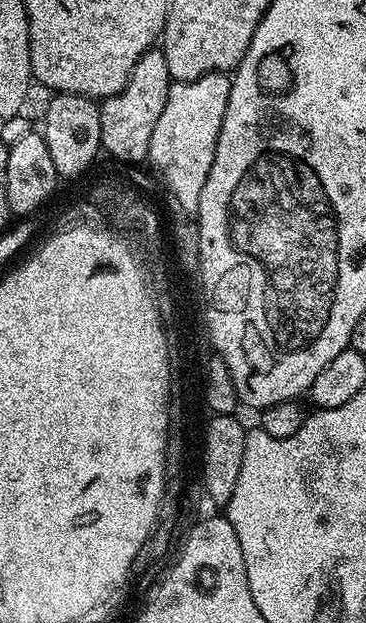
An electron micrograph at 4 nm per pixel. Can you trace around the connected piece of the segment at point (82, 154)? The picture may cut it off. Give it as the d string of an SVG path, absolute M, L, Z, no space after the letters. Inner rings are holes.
M55 93L47 103L47 116L43 119L41 134L49 145L49 157L64 180L74 180L84 174L86 167L101 155L101 117L99 103L83 95ZM83 171L83 172L82 172Z

